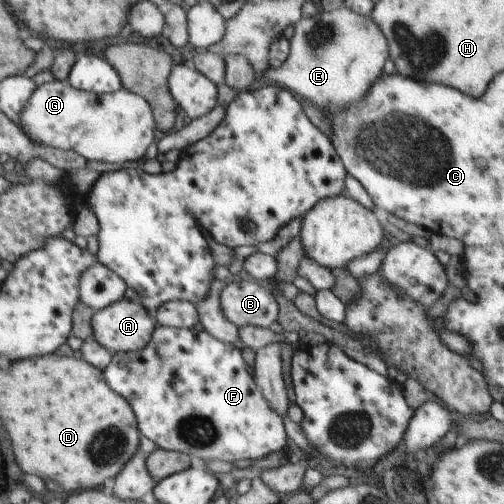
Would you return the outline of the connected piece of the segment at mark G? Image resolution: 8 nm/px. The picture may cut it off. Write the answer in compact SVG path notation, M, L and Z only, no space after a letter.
M56 78L34 89L20 114L20 124L18 128L38 146L74 150L86 160L123 166L135 165L145 157L157 128L150 103L124 87L110 94L92 94Z

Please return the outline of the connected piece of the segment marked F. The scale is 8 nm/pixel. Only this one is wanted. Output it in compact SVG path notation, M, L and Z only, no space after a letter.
M158 324L156 330L154 330L154 334L152 334L152 338L150 338L150 342L146 344L146 346L142 350L138 350L138 352L130 351L130 352L116 352L113 353L112 360L110 364L106 366L103 370L104 380L110 385L110 388L114 389L114 392L117 392L130 404L130 408L134 411L135 419L137 420L138 430L144 437L148 437L152 442L157 444L157 448L162 448L164 450L170 450L174 452L182 452L184 454L188 454L188 456L196 456L196 458L200 458L200 460L224 460L227 462L236 462L236 460L256 460L261 459L268 454L274 454L274 452L282 451L286 444L286 428L284 427L284 422L282 422L282 418L270 408L270 404L266 402L266 398L264 398L264 394L258 390L258 386L256 386L256 382L254 382L254 376L252 376L251 368L246 364L246 360L244 360L244 356L242 356L242 352L240 349L233 346L232 343L222 342L218 340L218 338L212 338L212 335L203 330L196 331L195 329L179 329L174 327L165 327L164 325Z

